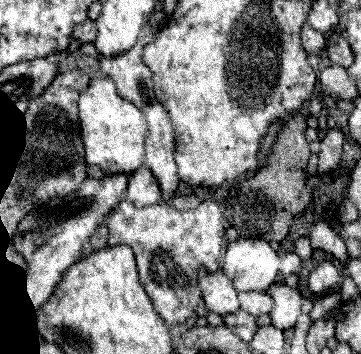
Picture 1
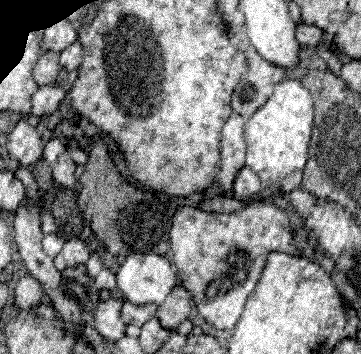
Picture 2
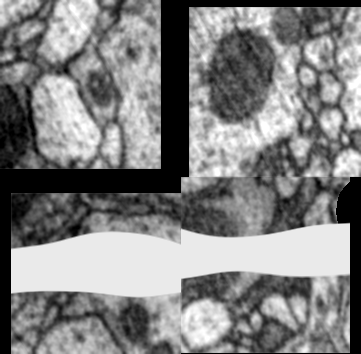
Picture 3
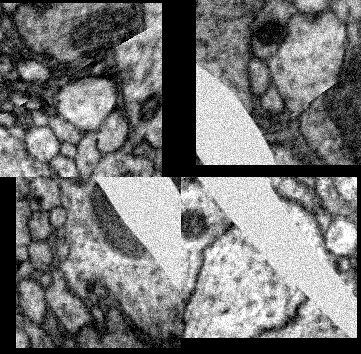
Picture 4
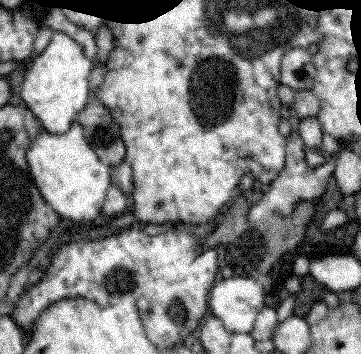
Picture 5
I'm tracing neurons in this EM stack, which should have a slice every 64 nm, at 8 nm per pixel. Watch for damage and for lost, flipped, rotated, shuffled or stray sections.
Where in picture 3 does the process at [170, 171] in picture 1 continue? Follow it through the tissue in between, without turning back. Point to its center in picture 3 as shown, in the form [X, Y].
[111, 150]

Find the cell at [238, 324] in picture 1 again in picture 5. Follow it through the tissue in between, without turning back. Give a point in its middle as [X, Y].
[244, 352]

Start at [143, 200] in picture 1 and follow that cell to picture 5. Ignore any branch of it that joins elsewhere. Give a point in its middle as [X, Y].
[116, 203]

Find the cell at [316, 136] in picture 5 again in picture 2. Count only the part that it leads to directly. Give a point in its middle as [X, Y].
[45, 102]

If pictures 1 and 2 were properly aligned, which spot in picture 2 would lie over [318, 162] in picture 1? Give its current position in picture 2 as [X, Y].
[75, 174]

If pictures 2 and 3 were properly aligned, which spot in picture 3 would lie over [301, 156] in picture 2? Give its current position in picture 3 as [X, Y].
[41, 142]

